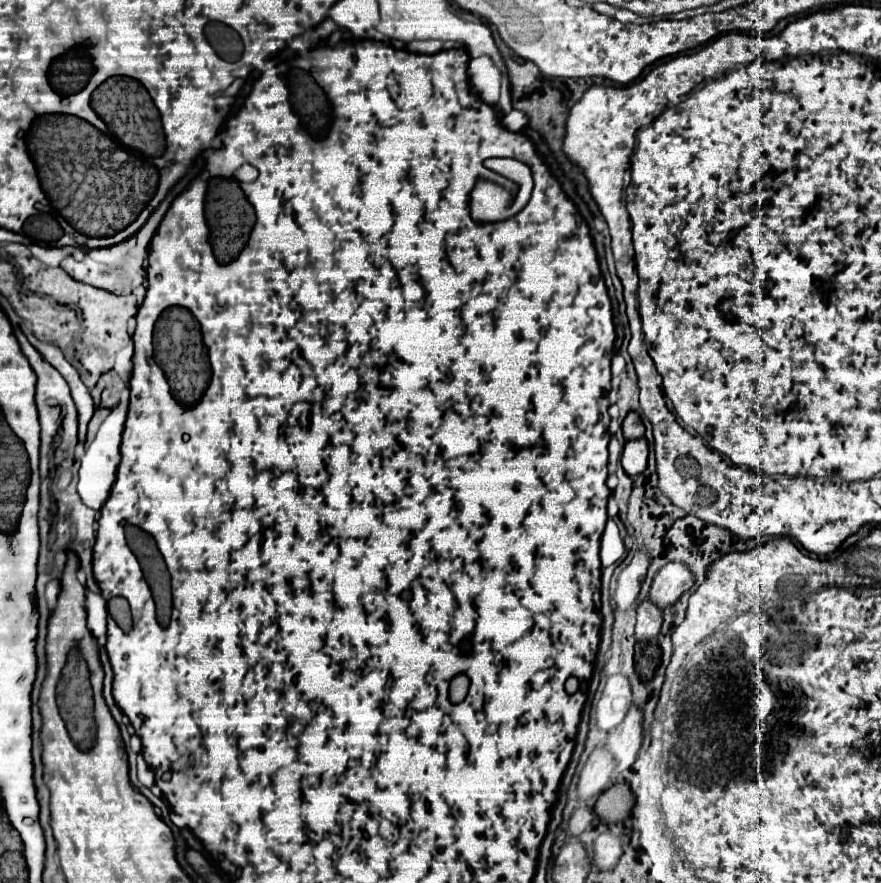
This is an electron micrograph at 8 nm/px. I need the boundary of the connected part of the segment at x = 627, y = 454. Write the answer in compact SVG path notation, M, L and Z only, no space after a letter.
M628 440L622 454L622 468L630 478L638 478L646 470L648 444L646 440Z

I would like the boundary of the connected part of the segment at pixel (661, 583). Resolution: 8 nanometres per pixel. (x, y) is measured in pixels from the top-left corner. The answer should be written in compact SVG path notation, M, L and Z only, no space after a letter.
M678 562L666 564L654 576L648 600L658 608L672 606L686 590L692 588L692 584L694 584L692 572L684 564L678 564Z

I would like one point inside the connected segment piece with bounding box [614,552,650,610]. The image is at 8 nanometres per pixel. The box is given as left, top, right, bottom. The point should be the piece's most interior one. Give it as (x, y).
(630, 579)

